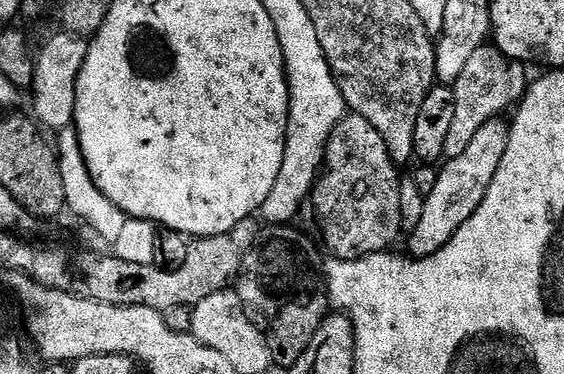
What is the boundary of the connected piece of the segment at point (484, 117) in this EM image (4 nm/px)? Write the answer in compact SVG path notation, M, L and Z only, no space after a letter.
M486 43L481 49L474 51L474 56L467 61L462 75L456 80L454 86L456 91L454 95L454 119L446 138L445 158L462 155L462 151L466 151L467 145L473 141L474 135L486 123L490 123L490 119L507 114L507 109L510 108L509 110L511 110L523 98L530 84L530 77L524 74L524 69L525 66L521 62L512 61L502 50L493 47L491 44Z

